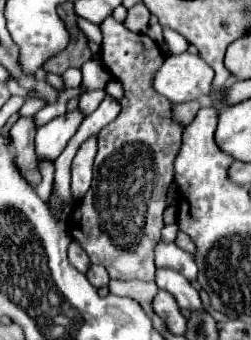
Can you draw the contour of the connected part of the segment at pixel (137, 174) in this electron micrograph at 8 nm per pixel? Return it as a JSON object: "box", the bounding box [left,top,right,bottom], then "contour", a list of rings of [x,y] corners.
{"box":[69,16,183,280],"contour":[[[111,16],[103,22],[103,44],[101,60],[113,78],[123,86],[123,98],[119,98],[119,116],[101,128],[99,132],[99,152],[93,164],[93,182],[87,194],[73,206],[69,214],[69,234],[87,252],[91,264],[101,264],[107,268],[111,278],[117,280],[143,280],[155,278],[155,252],[153,248],[161,240],[165,194],[173,182],[173,160],[181,148],[183,126],[173,120],[173,104],[151,90],[151,76],[161,66],[165,56],[161,54],[157,42],[147,34],[129,32],[123,24],[115,22]]]}

